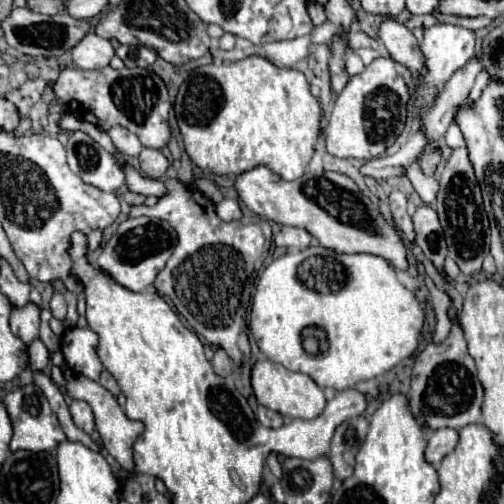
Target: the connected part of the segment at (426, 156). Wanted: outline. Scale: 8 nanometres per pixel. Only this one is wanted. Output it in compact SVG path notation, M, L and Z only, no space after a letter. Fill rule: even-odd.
M428 146L428 150L424 150L424 154L422 154L422 158L420 158L422 172L428 174L428 176L432 176L434 170L436 170L436 164L438 164L438 162L440 162L440 154L438 154L438 150L432 148L432 146Z

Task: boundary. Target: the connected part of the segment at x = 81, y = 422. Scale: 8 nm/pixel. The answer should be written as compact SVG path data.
M72 400L70 404L70 414L72 414L72 420L74 424L84 430L86 434L92 434L94 432L94 414L90 410L90 406L82 400Z

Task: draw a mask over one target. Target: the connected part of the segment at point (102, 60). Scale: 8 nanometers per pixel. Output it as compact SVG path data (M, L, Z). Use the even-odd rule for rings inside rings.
M88 34L82 38L82 42L72 50L74 64L82 70L100 70L110 64L114 56L114 48L110 40L98 36L98 34Z

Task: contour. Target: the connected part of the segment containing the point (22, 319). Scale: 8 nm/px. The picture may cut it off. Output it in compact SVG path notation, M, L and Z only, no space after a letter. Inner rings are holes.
M32 302L24 308L14 308L10 316L10 326L12 326L12 332L24 344L34 342L38 338L38 328L40 328L40 308L34 306Z

